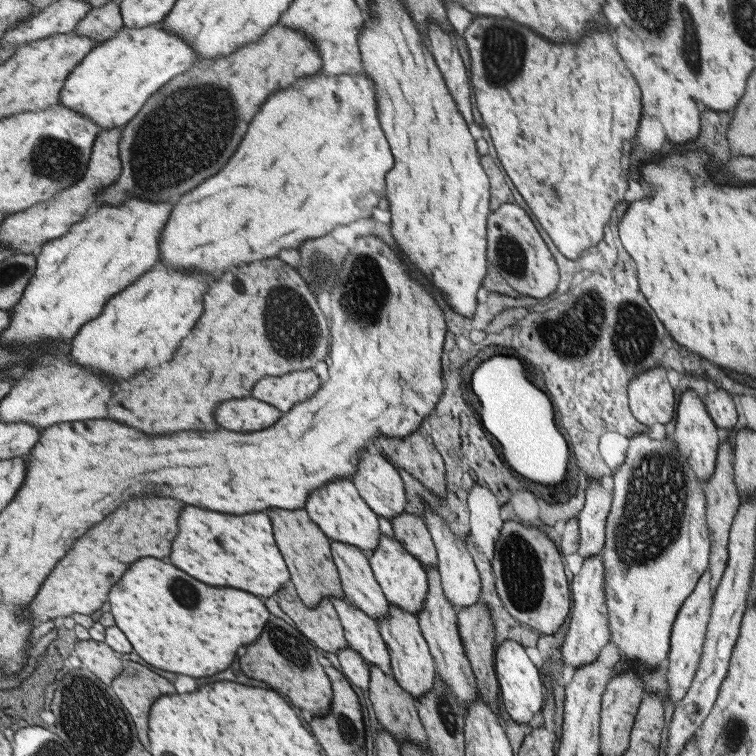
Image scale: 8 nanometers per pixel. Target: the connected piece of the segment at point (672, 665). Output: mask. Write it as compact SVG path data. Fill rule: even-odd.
M705 569L705 572L698 578L693 592L685 598L683 604L679 607L672 624L671 633L669 633L669 650L673 650L673 654L667 653L666 656L669 658L667 669L667 684L669 689L667 694L669 700L673 703L677 703L685 696L695 676L695 671L700 665L703 639L705 639L705 633L707 633L707 623L710 620L710 610L712 610L714 602L715 590L709 586L710 580L711 573L709 569Z

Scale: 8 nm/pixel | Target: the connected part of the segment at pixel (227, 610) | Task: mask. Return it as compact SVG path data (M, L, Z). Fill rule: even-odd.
M143 558L125 574L125 582L113 586L111 596L116 625L129 636L137 654L152 666L167 672L187 674L193 678L205 678L227 670L241 646L255 642L269 622L269 610L261 598L237 588L215 588L199 582L173 564L165 564L157 558Z

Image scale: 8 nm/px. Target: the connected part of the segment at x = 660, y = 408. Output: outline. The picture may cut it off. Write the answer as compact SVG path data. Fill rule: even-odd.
M664 369L647 370L633 377L627 392L628 406L641 418L642 425L665 425L673 418L675 398Z

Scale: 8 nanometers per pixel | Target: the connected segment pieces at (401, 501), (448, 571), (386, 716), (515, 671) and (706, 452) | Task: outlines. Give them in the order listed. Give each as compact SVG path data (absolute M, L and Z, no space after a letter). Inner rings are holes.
M361 454L357 472L350 478L363 502L376 515L391 520L405 508L405 486L402 474L378 454Z
M425 508L423 519L437 552L438 563L436 564L436 568L442 578L442 589L445 596L449 598L449 602L457 609L475 604L480 590L479 573L475 563L471 559L471 555L469 555L469 551L464 545L464 541L458 540L446 522L438 514L429 510L429 508Z
M371 665L371 677L368 682L368 698L374 710L377 722L383 726L383 730L392 734L398 743L401 741L411 741L420 749L427 750L428 734L417 718L415 712L415 697L410 695L398 682L391 676L386 675L378 666Z
M504 640L496 650L496 675L503 695L505 716L517 724L527 724L535 712L541 710L541 680L537 668L525 656L521 644L512 640Z
M687 390L681 394L680 404L677 405L677 418L675 418L675 428L673 432L673 440L676 442L678 451L686 456L690 467L697 474L700 482L705 482L713 472L713 464L715 462L715 454L718 454L717 430L712 418L708 414L708 410L704 405L704 399L699 398L695 392Z

